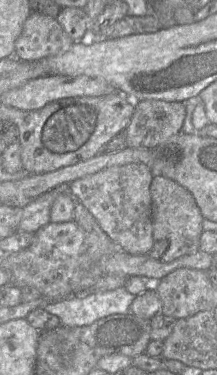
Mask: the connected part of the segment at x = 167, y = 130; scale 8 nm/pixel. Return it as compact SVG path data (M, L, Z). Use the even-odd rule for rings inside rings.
M150 99L135 102L134 106L131 121L125 129L128 148L154 149L181 132L186 116L183 102Z

